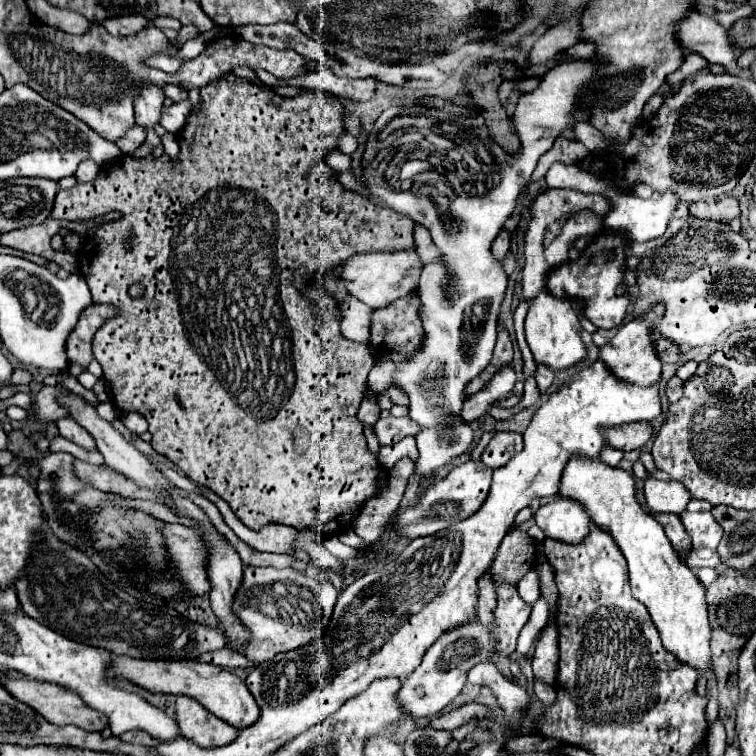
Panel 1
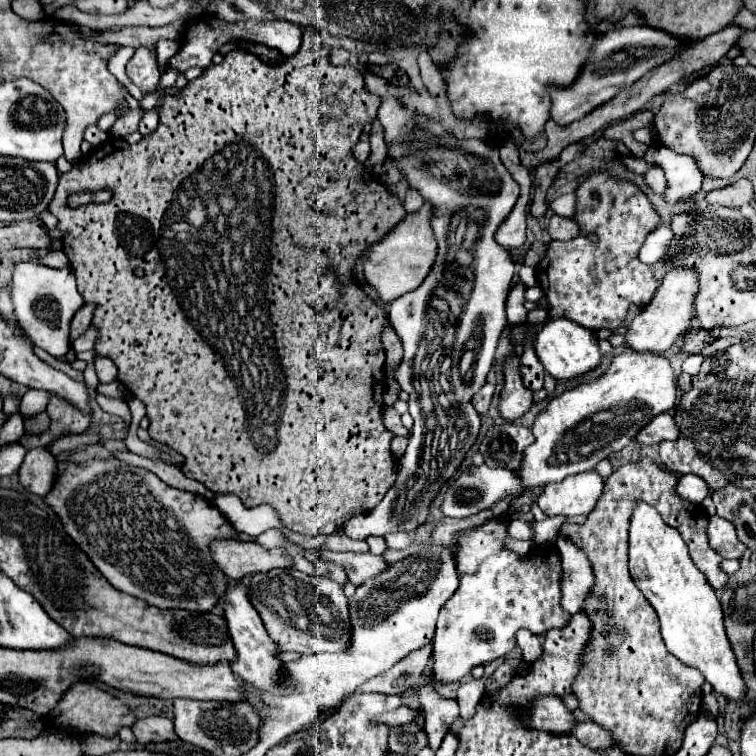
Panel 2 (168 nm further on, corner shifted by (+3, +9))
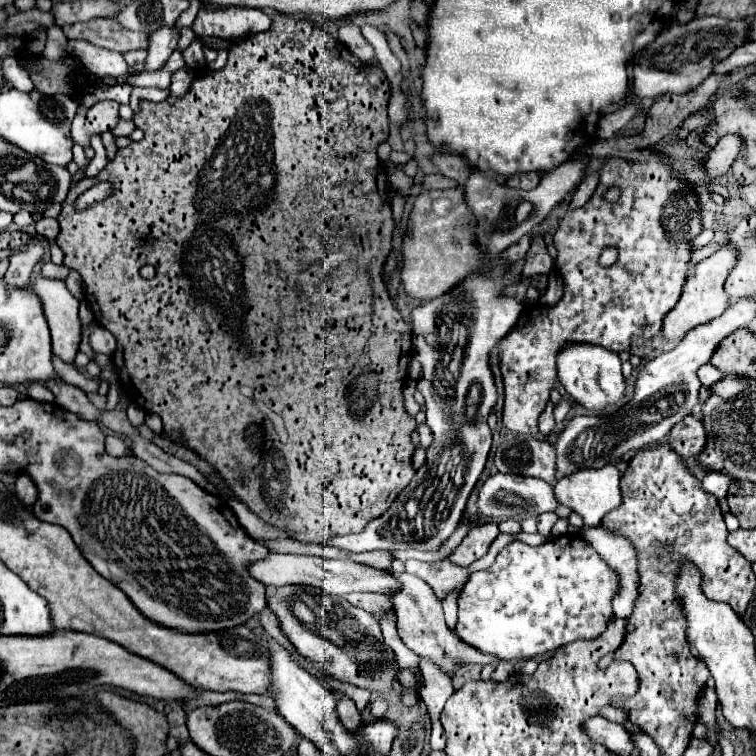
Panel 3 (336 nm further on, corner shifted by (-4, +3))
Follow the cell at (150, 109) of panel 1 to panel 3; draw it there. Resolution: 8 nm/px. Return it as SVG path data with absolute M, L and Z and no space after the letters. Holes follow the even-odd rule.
M161 28L149 36L149 56L145 62L145 72L157 72L165 66L173 50L177 48L179 34L175 28Z

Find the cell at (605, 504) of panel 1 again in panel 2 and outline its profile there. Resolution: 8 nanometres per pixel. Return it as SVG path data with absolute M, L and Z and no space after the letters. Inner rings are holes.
M638 502L638 506L634 508L634 514L632 514L632 520L630 520L630 574L636 582L636 586L642 590L642 594L648 598L648 602L658 612L662 638L664 638L670 654L680 658L686 666L700 670L704 674L704 678L714 686L716 694L720 694L728 700L742 702L746 696L746 682L738 668L732 644L726 638L724 612L722 612L720 600L718 600L714 588L704 578L704 574L694 566L690 554L688 554L688 546L682 540L680 532L676 528L668 526L662 520L662 516L652 506L646 506L644 502Z

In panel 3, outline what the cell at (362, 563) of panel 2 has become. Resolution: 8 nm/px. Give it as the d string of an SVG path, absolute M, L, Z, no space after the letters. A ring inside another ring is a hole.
M387 568L387 572L391 572L391 576L397 576L397 580L401 580L401 592L397 592L397 596L389 596L389 602L393 604L395 616L397 616L397 632L399 638L403 640L403 644L417 654L419 658L431 660L435 666L439 666L447 676L455 676L459 668L473 664L475 660L481 660L481 664L495 664L495 672L493 672L493 680L501 682L507 680L513 674L513 664L511 662L503 662L497 660L489 654L481 654L475 648L469 648L465 642L461 642L453 630L449 630L445 626L443 620L443 610L441 610L441 600L437 600L437 596L433 596L433 590L417 576L407 574L407 572L395 572L393 568Z

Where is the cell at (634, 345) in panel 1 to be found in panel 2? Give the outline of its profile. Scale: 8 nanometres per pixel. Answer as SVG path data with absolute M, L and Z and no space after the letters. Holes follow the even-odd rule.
M674 266L664 276L656 296L646 306L646 310L642 310L628 326L626 344L638 352L664 354L666 350L670 350L672 344L676 344L692 328L692 320L696 318L696 308L694 308L696 294L698 294L698 272L694 268Z

